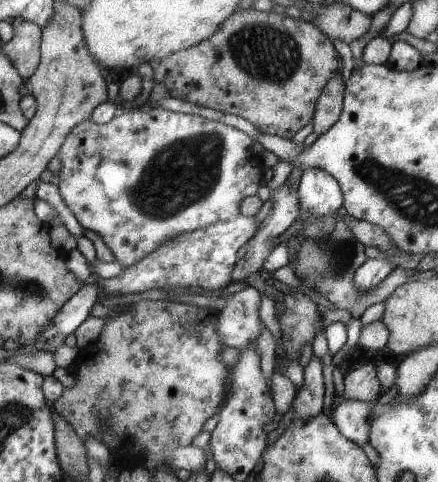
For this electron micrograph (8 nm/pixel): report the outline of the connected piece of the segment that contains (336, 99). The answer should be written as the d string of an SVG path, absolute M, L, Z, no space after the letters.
M339 71L333 79L326 83L318 102L316 102L313 131L318 137L336 124L343 107L344 95L345 82L342 79L342 71Z

